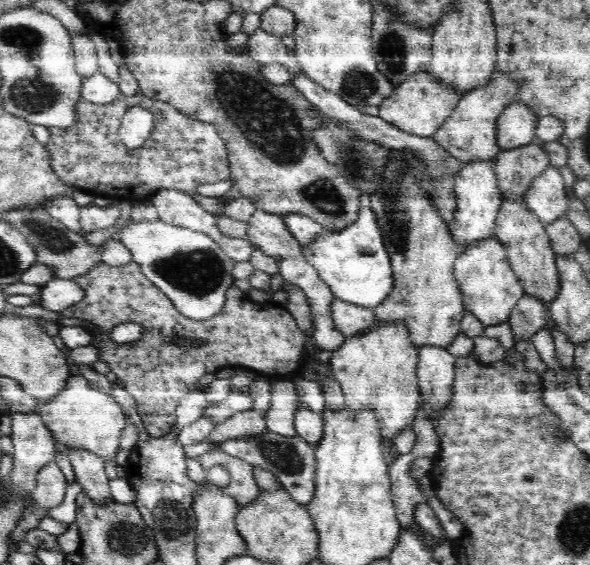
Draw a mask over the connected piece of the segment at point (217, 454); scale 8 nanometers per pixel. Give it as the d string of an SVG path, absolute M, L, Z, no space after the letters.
M220 447L196 458L206 470L215 467L215 465L222 465L227 470L230 478L225 487L225 494L233 496L235 502L239 503L239 507L242 508L244 505L255 501L260 489L255 482L252 465L225 453L225 450Z

